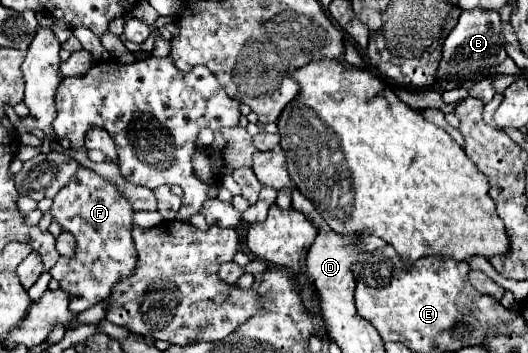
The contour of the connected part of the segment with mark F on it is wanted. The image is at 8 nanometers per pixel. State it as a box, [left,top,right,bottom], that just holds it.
[49,168,137,314]

